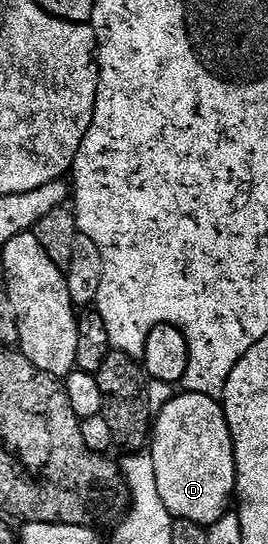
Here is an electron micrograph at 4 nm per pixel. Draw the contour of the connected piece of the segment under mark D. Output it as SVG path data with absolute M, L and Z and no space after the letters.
M180 393L181 394L175 395L170 402L163 403L161 410L159 406L151 423L151 453L153 456L153 463L155 464L155 484L159 484L159 496L162 498L163 504L169 510L169 513L173 515L174 519L182 518L183 520L195 520L195 524L208 528L217 523L217 521L225 515L235 498L235 491L237 489L237 469L235 468L233 441L231 440L231 432L227 424L224 405L222 405L218 399L212 398L211 396L203 396L202 394Z

